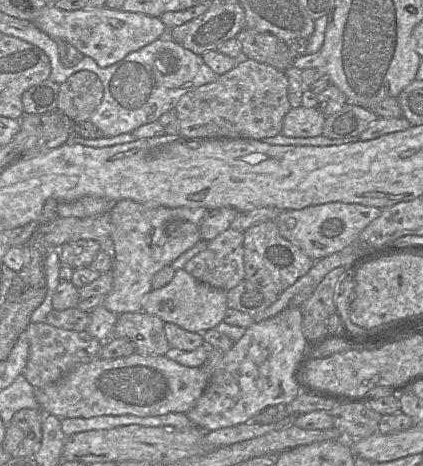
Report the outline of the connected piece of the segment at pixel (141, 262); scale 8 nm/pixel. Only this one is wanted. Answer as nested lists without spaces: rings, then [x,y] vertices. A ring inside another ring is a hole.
[[[131,199],[115,202],[110,211],[112,221],[111,237],[114,243],[113,288],[105,296],[102,306],[116,315],[141,311],[144,298],[152,290],[151,283],[154,276],[201,240],[200,224],[207,211],[208,209],[203,207],[151,208]]]

